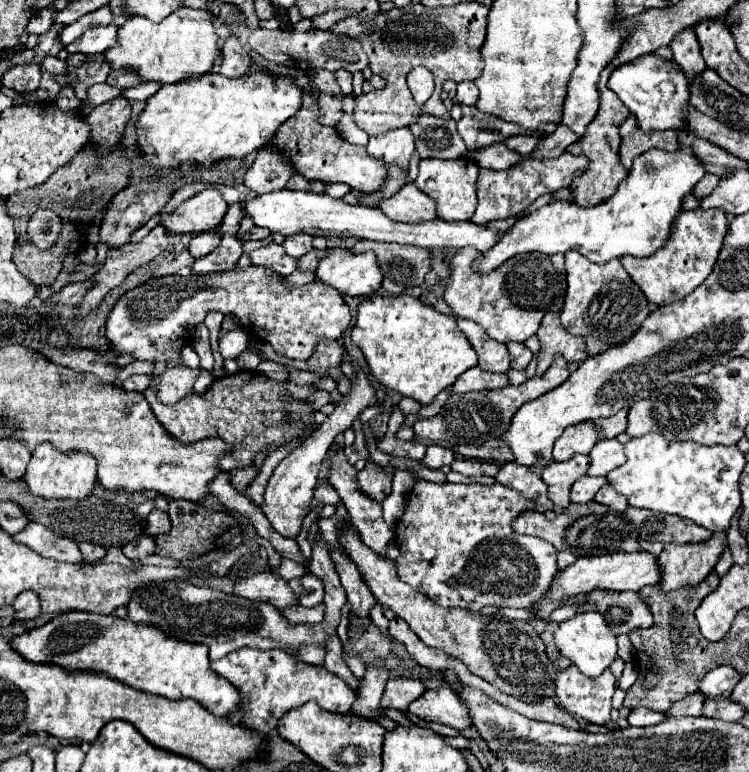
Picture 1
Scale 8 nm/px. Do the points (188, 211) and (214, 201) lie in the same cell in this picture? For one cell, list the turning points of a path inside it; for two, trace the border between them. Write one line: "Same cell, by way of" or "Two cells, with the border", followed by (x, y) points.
Same cell, by way of (201, 212)

